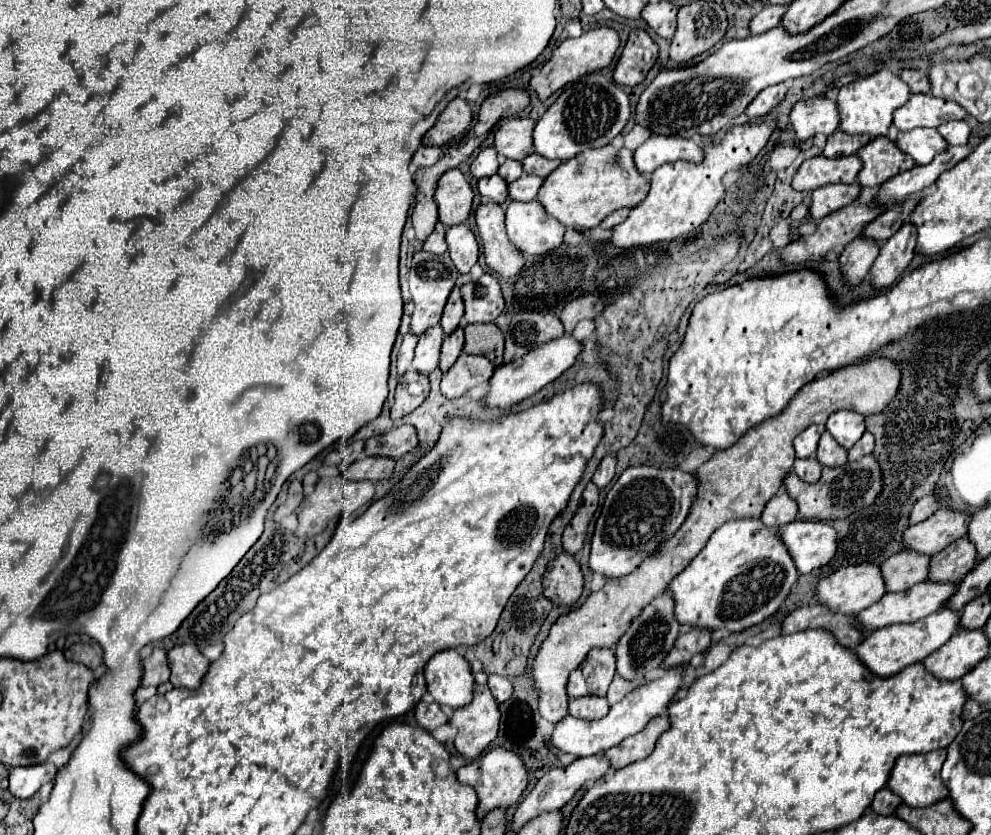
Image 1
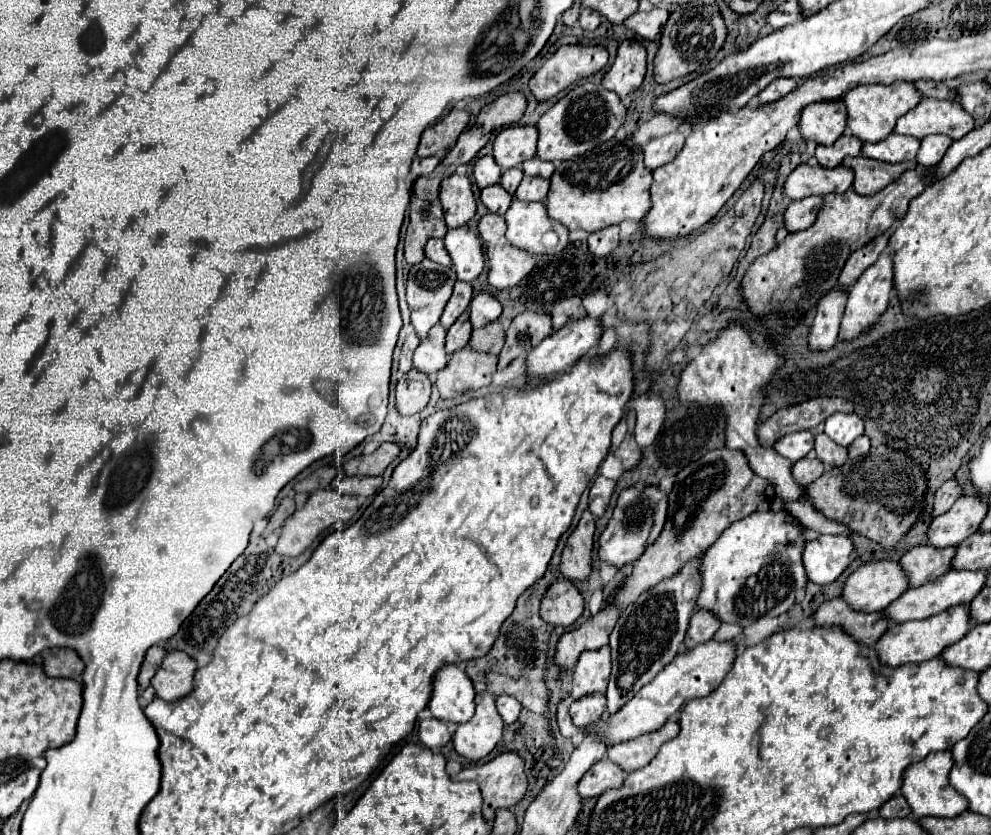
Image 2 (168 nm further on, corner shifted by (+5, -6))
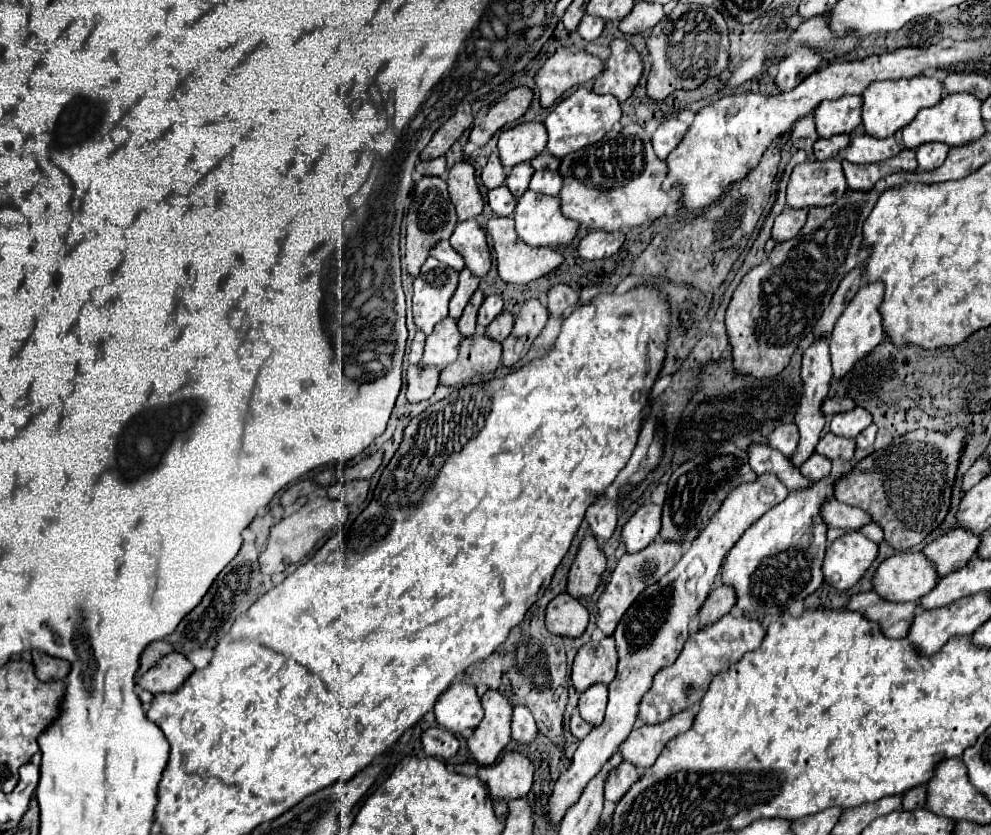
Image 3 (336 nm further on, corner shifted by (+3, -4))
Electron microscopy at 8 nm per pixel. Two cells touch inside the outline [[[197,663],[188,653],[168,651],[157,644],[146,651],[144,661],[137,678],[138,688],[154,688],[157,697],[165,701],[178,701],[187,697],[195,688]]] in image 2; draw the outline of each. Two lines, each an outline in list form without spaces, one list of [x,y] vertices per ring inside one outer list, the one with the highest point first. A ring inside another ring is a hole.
[[[157,644],[146,651],[137,678],[139,689],[146,690],[147,687],[150,687],[153,676],[157,673],[157,669],[160,669],[163,660],[165,660],[166,653],[168,653],[167,650],[160,644]]]
[[[168,651],[151,681],[156,698],[171,702],[187,697],[195,688],[194,677],[197,670],[197,663],[188,653]]]

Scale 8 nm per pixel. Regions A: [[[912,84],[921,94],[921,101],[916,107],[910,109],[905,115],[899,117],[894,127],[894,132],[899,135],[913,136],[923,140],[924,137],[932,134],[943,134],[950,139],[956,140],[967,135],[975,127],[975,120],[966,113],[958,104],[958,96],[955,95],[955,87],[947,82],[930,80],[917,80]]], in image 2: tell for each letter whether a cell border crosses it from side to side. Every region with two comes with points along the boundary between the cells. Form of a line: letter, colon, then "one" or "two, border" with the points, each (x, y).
A: two, border (922, 98), (940, 99), (957, 100)

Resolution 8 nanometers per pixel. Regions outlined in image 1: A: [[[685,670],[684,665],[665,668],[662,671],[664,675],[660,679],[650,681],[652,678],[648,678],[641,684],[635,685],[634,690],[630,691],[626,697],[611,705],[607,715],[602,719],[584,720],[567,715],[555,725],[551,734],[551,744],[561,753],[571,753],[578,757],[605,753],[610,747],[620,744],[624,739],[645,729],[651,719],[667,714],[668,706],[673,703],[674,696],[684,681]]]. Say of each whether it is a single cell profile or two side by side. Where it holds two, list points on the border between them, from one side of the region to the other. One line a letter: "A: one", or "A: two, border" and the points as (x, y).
A: one

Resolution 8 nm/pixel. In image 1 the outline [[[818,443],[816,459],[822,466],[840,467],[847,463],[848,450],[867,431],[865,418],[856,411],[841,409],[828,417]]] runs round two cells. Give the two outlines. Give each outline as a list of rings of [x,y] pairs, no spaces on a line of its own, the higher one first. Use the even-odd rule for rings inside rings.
[[[847,409],[832,413],[828,417],[825,426],[837,443],[845,447],[846,450],[852,449],[852,446],[867,431],[863,415]]]
[[[824,430],[815,457],[822,466],[840,467],[847,463],[848,450],[840,446],[829,431]]]

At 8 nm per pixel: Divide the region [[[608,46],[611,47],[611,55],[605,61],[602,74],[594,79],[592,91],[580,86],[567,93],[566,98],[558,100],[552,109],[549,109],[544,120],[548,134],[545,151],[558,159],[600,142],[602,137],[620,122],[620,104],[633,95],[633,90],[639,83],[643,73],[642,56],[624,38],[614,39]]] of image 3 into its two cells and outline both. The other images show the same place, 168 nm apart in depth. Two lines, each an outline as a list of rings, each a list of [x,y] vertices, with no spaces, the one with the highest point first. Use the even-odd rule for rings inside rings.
[[[624,38],[614,39],[608,46],[611,55],[605,61],[602,74],[594,79],[592,91],[599,95],[612,95],[623,104],[633,95],[642,76],[642,56]]]
[[[583,86],[567,93],[566,98],[562,98],[549,109],[544,120],[548,134],[546,152],[561,159],[579,151],[579,149],[600,142],[613,126],[621,120],[621,107],[619,100],[612,95],[599,95]]]

